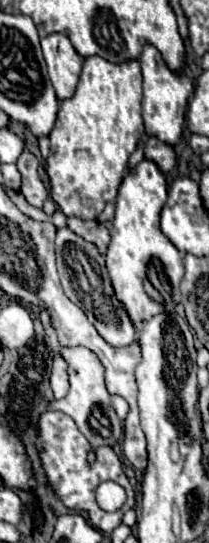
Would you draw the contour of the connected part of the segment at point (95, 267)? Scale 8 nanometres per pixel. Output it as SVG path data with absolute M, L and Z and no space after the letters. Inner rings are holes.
M65 227L65 229L57 229L55 253L57 253L57 269L61 275L61 285L65 289L65 295L85 311L89 321L95 325L95 329L107 343L115 347L131 345L135 341L135 327L123 305L113 295L113 287L105 269L105 257L97 251L97 247Z

